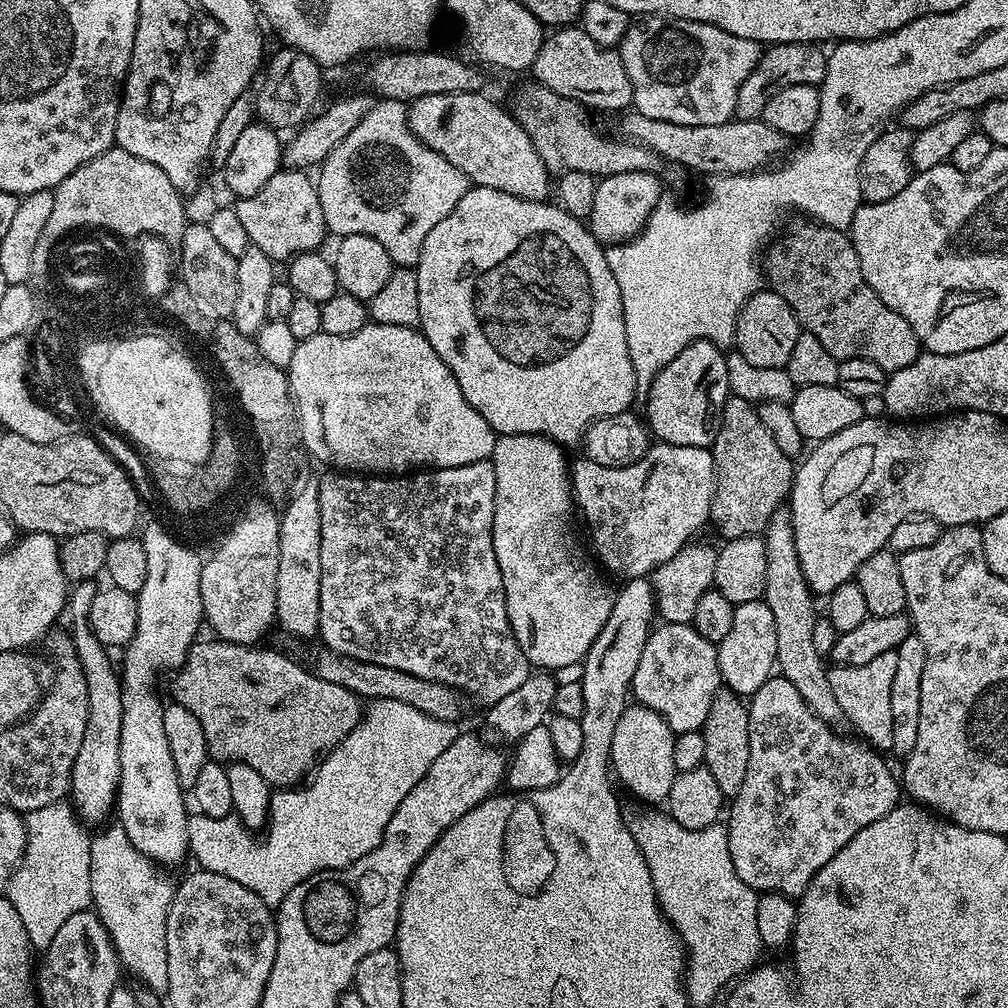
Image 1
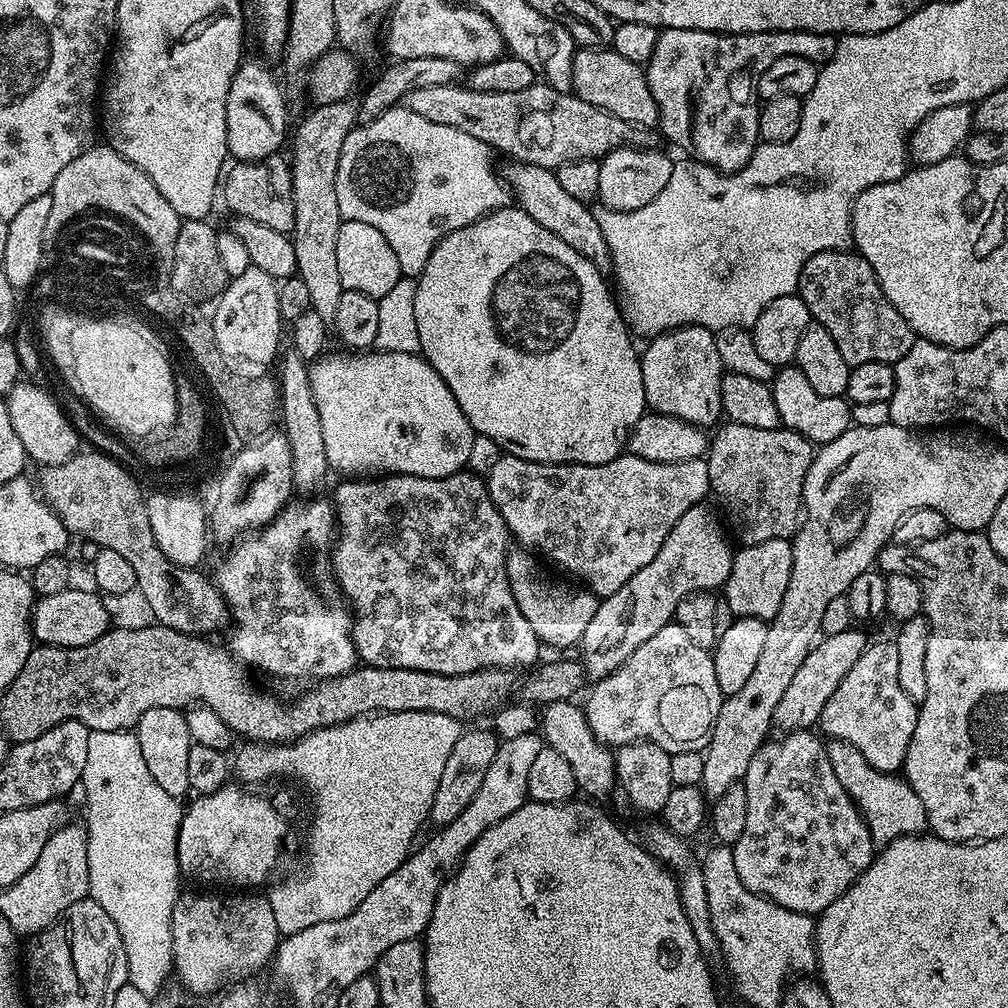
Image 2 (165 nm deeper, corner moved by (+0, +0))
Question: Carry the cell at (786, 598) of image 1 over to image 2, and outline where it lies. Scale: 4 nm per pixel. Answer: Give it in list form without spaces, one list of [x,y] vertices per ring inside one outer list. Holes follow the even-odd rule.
[[[829,739],[826,751],[838,782],[842,782],[848,797],[856,803],[868,824],[873,845],[883,846],[903,836],[923,833],[928,828],[926,806],[922,806],[922,798],[914,794],[907,780],[890,772],[879,772],[866,762],[866,758],[862,758],[862,754],[858,754],[858,750],[854,750],[854,746],[850,746],[850,742]]]

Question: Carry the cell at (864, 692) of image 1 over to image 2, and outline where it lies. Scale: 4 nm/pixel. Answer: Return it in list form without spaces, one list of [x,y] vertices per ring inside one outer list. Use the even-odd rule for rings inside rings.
[[[872,642],[862,658],[850,666],[850,674],[838,682],[838,690],[830,694],[818,728],[825,737],[850,742],[879,772],[896,774],[903,769],[910,738],[914,738],[917,711],[917,701],[910,699],[898,682],[898,646]]]

